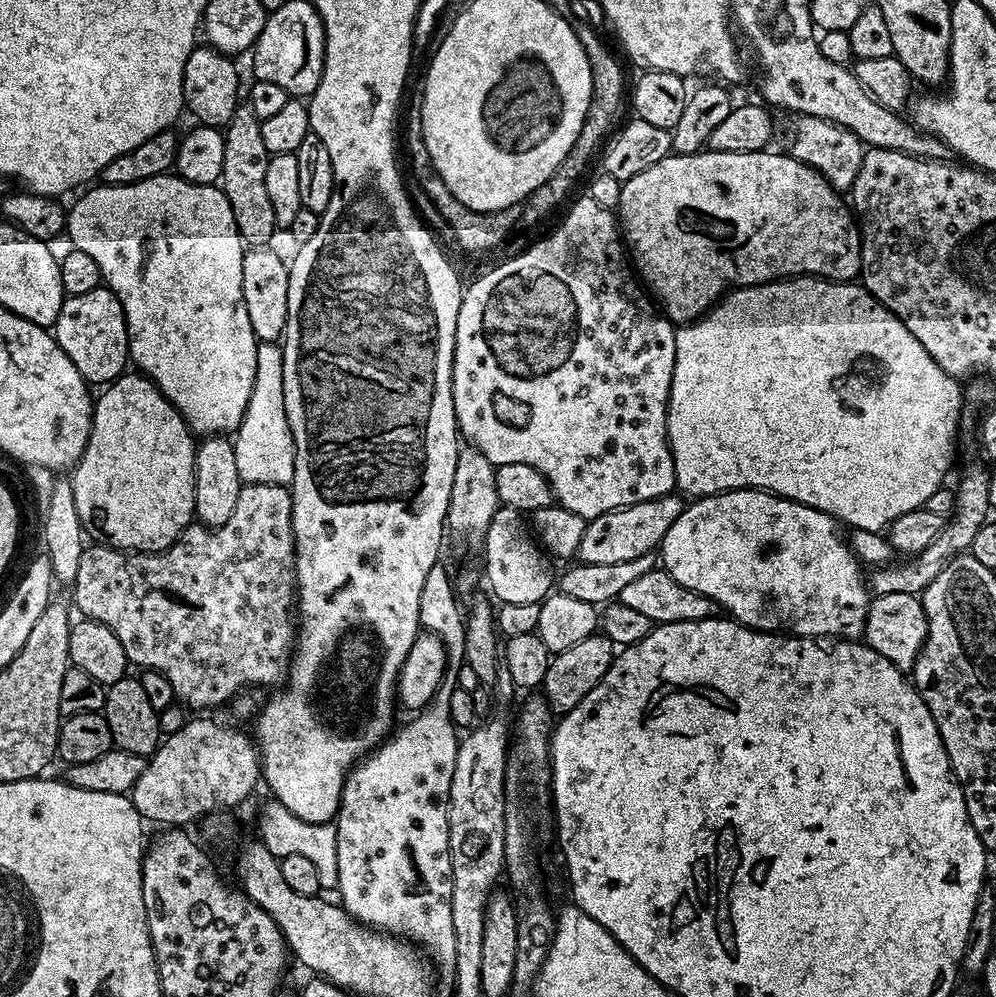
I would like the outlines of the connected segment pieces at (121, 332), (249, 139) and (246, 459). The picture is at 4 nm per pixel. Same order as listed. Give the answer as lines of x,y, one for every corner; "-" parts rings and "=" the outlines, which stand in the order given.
106,286
90,290
86,294
68,296
61,306
54,325
58,346
74,362
89,385
107,385
129,367
128,323
120,300
=
240,106
223,129
226,158
222,158
222,187
234,210
237,230
252,246
267,245
272,231
277,231
278,228
274,218
274,206
270,206
270,194
266,194
266,166
270,154
266,150
266,142
262,142
260,122
251,108
=
260,342
256,346
254,386
246,406
246,414
234,433
238,458
238,474
244,484
291,485
294,478
296,447
284,409
282,362
284,349
276,342

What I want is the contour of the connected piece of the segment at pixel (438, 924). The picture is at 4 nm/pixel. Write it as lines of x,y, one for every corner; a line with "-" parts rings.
437,701
411,718
414,719
359,761
344,781
340,810
334,817
338,900
360,924
418,945
438,964
441,976
451,981
455,977
456,936
452,923
449,796
460,738
448,713
447,701

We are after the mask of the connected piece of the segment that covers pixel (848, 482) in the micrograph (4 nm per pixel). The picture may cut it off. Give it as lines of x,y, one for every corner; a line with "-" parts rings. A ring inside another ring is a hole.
814,276
781,278
766,284
740,286
729,291
724,298
725,300
721,304
719,302
713,303
699,318
676,328
676,361
674,362
674,374
672,375
672,389
668,395
668,444
672,447
674,470
676,471
676,488
681,493
689,492
689,497
692,498
714,496
717,492
733,492
736,488
758,488
765,492
775,492
777,496
785,496
788,500
796,500
800,504
805,504
811,508
817,508
819,512
826,512
839,521
841,525
849,524
849,529
861,528
862,530
879,533
883,533
900,515
925,507
930,494
937,492
945,483
944,475
947,474
948,463
952,460
952,439
956,436
956,419
960,416
959,408
962,408
962,388
961,385
956,385
959,383
953,377
947,376
942,371
938,366
938,362
934,362
934,358
930,358
930,354
926,354
926,346
922,346
922,342
918,342
918,338
914,338
914,334
910,334
910,330
906,330
904,323
888,308
883,308
859,283
833,282

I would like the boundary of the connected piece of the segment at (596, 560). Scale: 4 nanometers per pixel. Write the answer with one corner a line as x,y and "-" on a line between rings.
676,494
659,496
625,508
615,508
613,512
587,521
582,534
582,542
576,551
579,563
610,566
614,562
630,562
655,553
664,541
666,530
674,526
678,514
682,514
685,510
685,501
682,502
679,498
681,499

